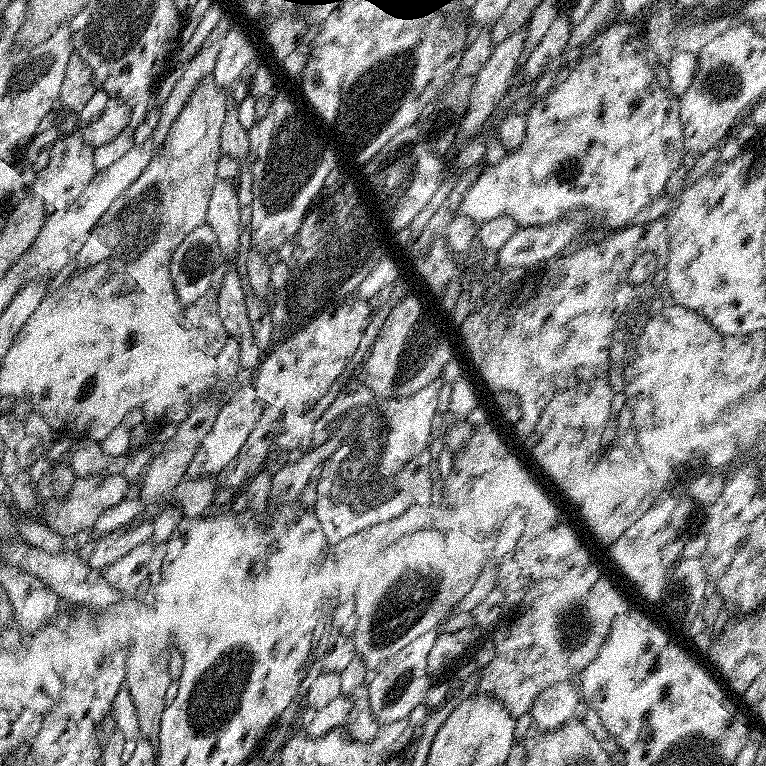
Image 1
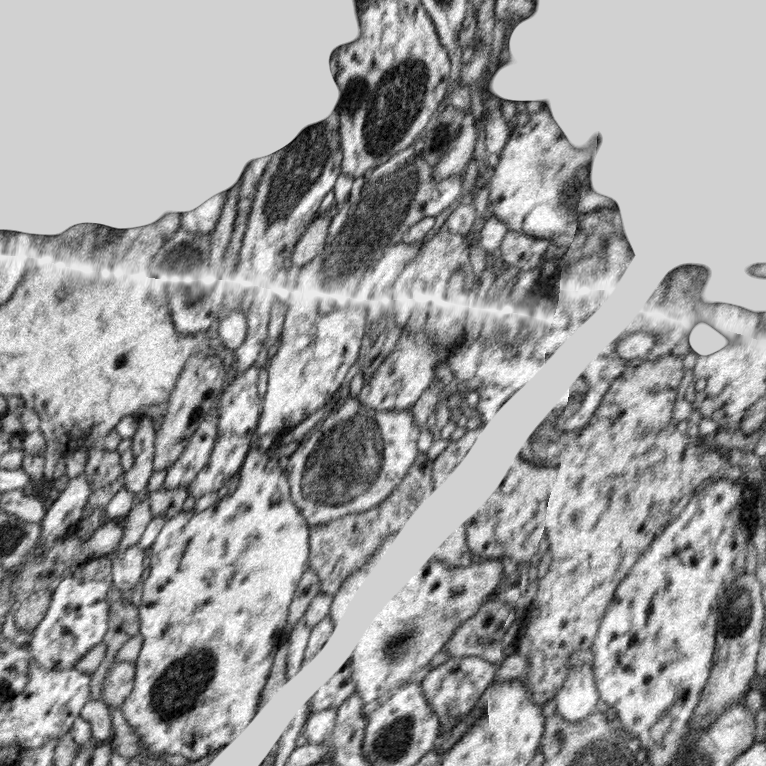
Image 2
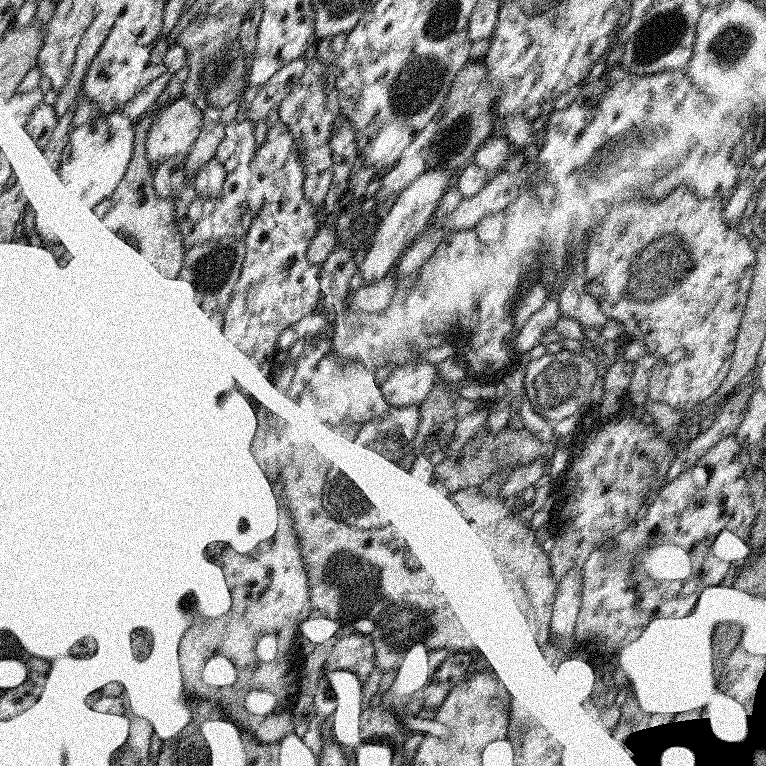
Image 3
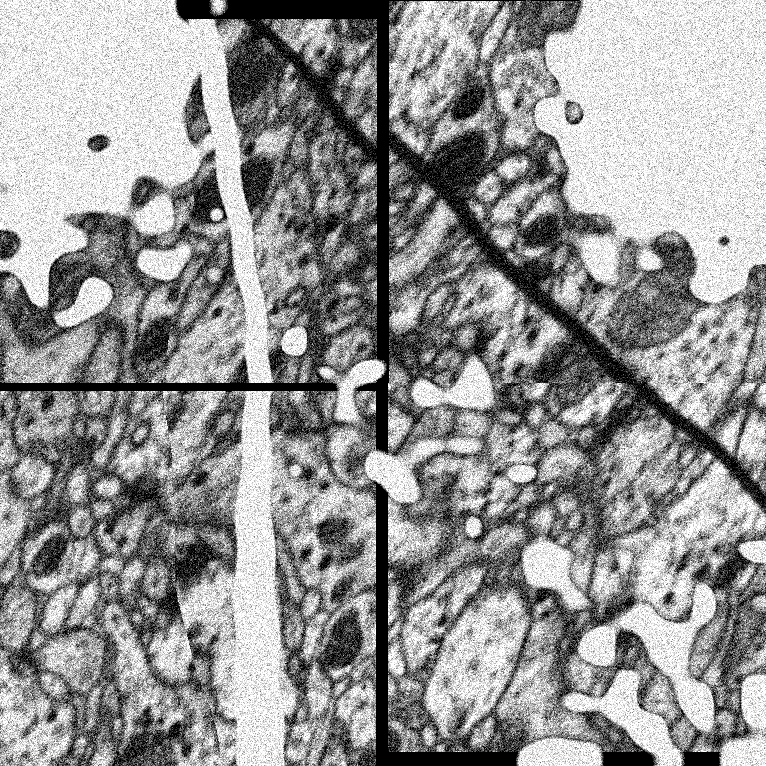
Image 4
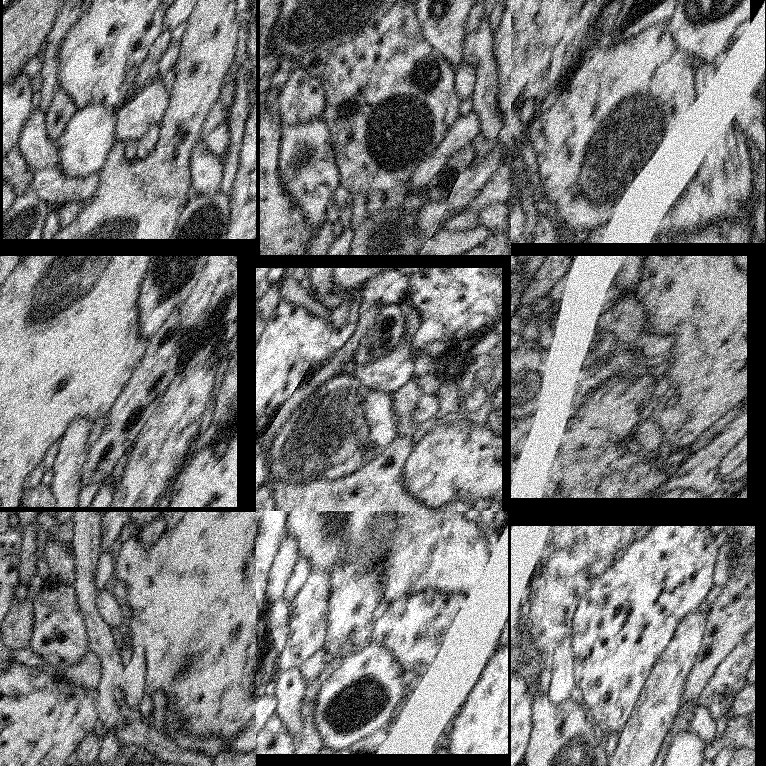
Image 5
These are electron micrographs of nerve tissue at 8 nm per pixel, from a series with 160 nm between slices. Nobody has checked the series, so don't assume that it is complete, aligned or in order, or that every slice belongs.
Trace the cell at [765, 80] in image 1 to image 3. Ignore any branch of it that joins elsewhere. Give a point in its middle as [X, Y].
[736, 37]

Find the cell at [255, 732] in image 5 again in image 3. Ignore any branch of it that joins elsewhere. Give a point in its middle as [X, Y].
[202, 759]

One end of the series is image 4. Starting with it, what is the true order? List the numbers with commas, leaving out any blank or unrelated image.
4, 3, 5, 2, 1

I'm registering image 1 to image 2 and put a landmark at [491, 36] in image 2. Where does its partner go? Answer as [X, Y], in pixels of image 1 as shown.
[501, 17]

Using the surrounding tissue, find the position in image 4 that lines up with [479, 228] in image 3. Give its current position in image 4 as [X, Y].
[505, 239]

